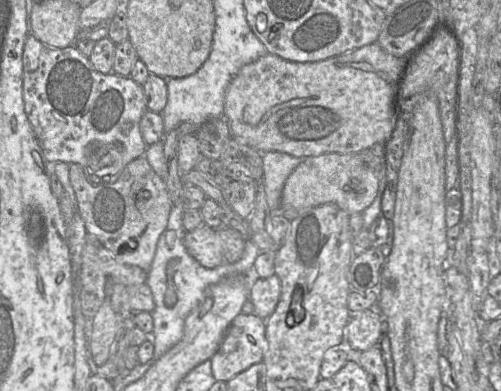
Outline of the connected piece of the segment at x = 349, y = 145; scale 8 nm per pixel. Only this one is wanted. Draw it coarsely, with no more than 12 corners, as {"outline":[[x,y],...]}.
{"outline":[[267,53],[227,87],[260,153],[358,154],[392,135],[402,57]]}

